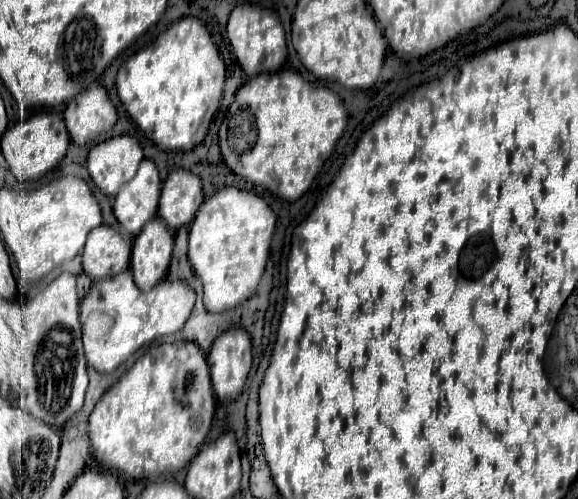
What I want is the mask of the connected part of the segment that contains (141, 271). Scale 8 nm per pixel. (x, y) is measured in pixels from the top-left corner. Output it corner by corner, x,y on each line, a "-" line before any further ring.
155,217
153,221
149,221
149,225
145,225
145,229
135,237
133,243
131,273
139,289
149,291
167,277
171,251
173,233
165,225
165,221

